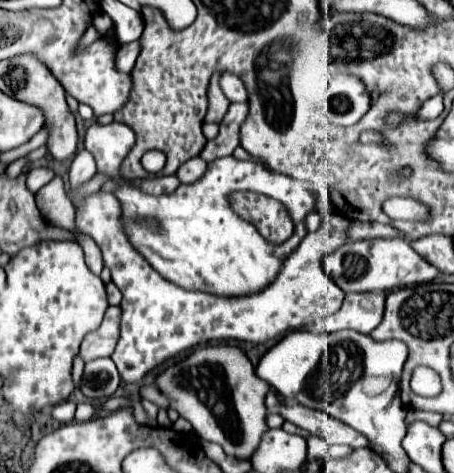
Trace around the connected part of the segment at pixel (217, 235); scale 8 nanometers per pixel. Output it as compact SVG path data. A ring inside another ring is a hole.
M93 124L87 130L87 150L95 156L99 174L109 176L117 188L115 198L121 204L121 224L133 248L145 256L145 260L167 280L181 288L203 290L219 296L239 296L263 290L271 278L279 272L283 258L299 246L305 238L305 218L315 210L317 196L309 190L307 182L277 174L265 166L249 160L237 160L233 156L213 160L207 166L207 176L195 184L181 184L171 194L153 196L133 186L129 180L121 178L121 162L135 146L135 132L127 124ZM239 190L253 190L277 198L287 208L291 208L291 218L295 222L293 236L283 244L267 242L251 222L239 218L235 210L227 204L229 196ZM157 220L153 228L151 222Z

